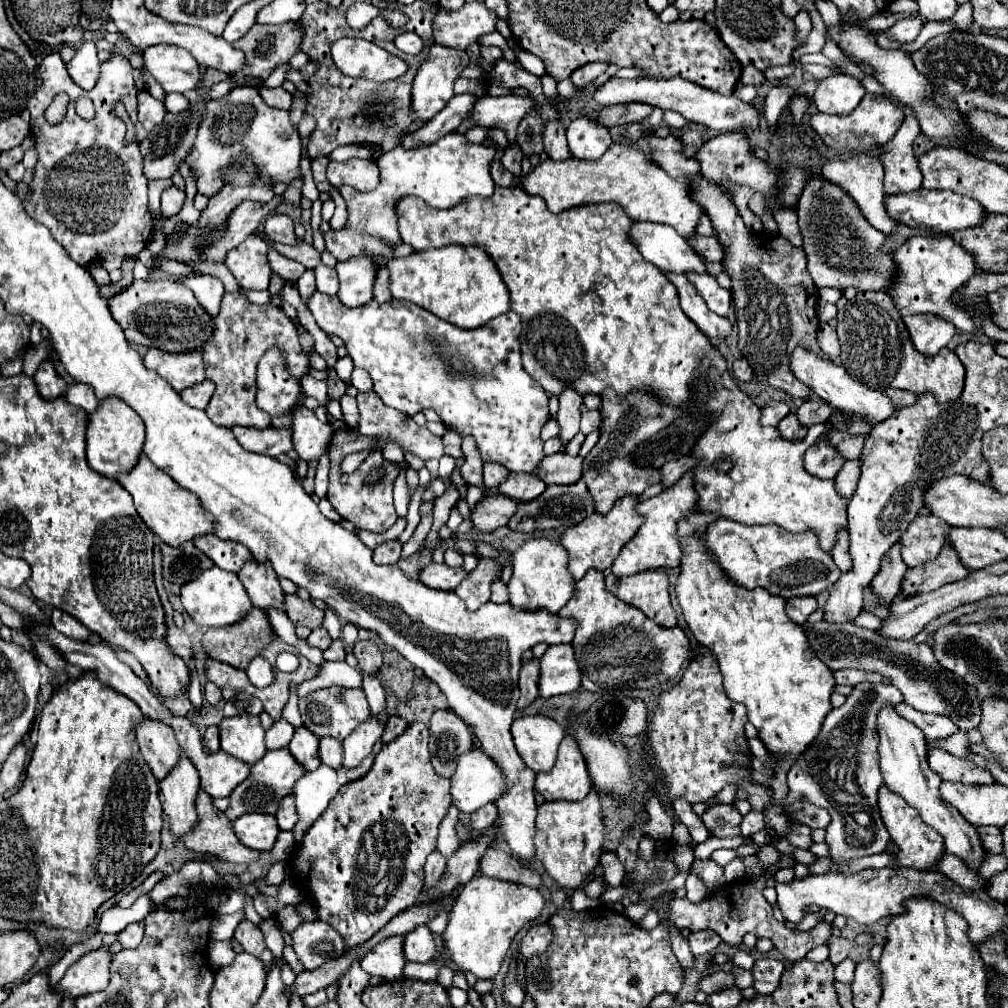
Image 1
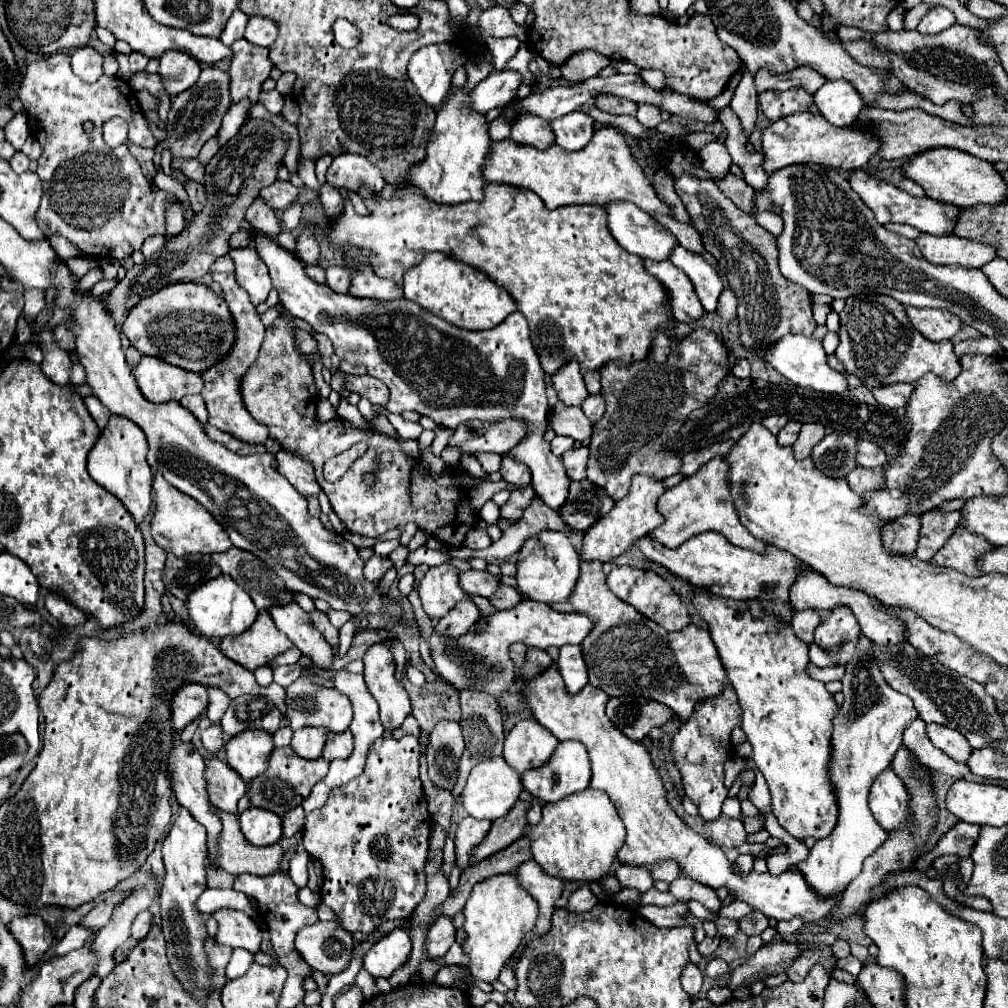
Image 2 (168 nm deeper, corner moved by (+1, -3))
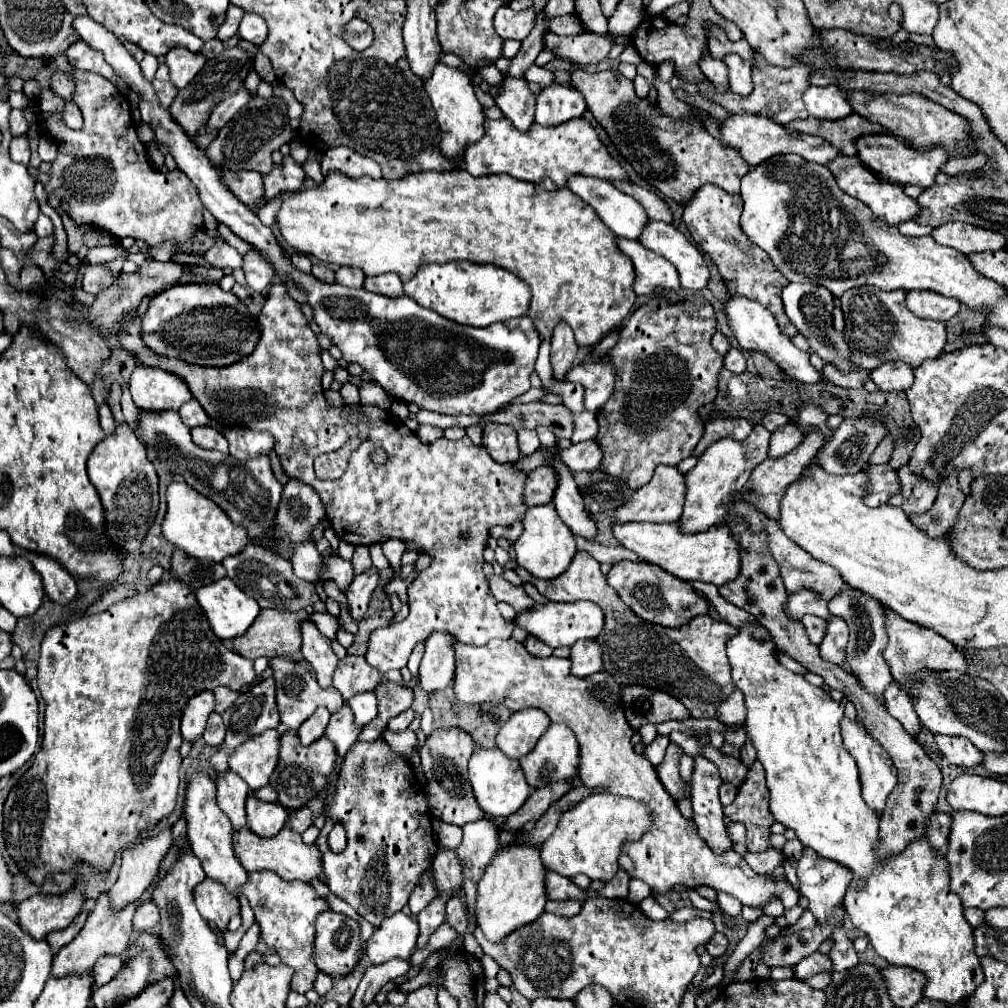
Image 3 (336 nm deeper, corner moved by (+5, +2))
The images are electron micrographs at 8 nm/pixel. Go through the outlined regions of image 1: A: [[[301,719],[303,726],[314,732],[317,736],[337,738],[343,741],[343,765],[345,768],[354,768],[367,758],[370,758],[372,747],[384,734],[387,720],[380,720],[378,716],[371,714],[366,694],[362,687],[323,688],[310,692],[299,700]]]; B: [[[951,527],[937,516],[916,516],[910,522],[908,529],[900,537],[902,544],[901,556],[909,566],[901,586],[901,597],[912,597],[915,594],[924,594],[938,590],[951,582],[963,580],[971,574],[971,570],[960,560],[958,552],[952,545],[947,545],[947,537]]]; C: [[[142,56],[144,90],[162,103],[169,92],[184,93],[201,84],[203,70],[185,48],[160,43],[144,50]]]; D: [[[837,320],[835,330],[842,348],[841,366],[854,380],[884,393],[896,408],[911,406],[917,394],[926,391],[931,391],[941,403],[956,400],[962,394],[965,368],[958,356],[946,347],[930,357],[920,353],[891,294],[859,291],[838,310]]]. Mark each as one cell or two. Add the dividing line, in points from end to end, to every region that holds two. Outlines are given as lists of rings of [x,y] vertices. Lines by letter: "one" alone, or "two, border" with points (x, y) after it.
A: two, border (371, 714), (356, 727), (342, 740)
B: two, border (946, 545), (932, 559), (909, 567)
C: two, border (144, 65), (155, 79), (166, 93)
D: two, border (882, 392), (887, 387), (891, 387), (906, 389), (916, 394)

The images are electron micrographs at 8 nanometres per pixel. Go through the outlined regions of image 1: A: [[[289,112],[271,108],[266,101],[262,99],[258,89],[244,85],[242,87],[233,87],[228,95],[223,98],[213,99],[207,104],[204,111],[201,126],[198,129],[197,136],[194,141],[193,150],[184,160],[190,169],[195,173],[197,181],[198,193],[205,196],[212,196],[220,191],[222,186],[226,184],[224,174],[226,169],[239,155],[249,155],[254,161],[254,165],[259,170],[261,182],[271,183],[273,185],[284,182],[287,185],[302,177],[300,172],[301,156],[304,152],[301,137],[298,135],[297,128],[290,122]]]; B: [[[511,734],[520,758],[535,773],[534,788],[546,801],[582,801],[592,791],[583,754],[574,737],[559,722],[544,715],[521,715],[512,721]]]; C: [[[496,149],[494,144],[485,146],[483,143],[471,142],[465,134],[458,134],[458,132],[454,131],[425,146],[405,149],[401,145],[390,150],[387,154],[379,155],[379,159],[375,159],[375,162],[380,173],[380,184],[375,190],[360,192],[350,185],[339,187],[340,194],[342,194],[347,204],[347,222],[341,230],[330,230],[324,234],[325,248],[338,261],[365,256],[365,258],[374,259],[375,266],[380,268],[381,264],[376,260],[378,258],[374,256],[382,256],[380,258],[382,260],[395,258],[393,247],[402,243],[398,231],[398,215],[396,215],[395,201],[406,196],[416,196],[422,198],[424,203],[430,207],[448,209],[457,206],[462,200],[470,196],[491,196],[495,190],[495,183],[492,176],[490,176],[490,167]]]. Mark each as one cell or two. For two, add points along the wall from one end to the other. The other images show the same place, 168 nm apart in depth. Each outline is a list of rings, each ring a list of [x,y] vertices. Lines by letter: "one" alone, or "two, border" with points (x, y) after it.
A: one
B: two, border (566, 732), (558, 744), (553, 765), (546, 771), (535, 773)
C: one

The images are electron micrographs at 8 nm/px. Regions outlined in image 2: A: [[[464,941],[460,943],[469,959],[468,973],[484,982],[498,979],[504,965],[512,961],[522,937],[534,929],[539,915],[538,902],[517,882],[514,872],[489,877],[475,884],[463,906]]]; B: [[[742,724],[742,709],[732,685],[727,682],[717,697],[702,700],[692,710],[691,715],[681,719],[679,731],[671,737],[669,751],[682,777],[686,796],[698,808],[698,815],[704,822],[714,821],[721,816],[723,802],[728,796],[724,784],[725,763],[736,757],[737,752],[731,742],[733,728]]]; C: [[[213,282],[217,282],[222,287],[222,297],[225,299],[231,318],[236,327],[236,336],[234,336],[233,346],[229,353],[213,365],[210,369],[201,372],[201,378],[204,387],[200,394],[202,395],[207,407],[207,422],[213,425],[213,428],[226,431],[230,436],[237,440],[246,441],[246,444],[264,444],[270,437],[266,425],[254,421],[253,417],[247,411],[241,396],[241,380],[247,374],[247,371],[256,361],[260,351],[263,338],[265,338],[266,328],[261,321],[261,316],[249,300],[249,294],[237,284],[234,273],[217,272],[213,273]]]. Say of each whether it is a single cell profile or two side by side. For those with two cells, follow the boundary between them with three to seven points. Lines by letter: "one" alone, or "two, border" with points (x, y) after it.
A: one
B: one
C: one

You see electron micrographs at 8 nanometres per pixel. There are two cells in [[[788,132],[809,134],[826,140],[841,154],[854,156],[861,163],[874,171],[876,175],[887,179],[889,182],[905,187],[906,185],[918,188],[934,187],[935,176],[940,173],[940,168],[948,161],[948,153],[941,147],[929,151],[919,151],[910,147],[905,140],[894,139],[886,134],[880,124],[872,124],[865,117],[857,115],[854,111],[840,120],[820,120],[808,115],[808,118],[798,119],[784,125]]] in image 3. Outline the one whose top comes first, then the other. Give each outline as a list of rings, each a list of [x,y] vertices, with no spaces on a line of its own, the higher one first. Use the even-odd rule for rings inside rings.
[[[854,111],[847,117],[840,120],[820,120],[808,115],[808,118],[798,119],[784,125],[788,132],[809,134],[818,136],[826,140],[841,154],[854,156],[856,158],[857,149],[855,139],[865,134],[884,133],[880,124],[872,124],[865,117],[857,115]]]
[[[884,133],[865,134],[855,139],[857,149],[856,158],[876,175],[887,179],[889,182],[905,187],[906,185],[918,188],[934,187],[935,176],[940,173],[940,168],[948,161],[948,153],[941,147],[929,151],[919,151],[910,147],[905,140],[894,139]]]

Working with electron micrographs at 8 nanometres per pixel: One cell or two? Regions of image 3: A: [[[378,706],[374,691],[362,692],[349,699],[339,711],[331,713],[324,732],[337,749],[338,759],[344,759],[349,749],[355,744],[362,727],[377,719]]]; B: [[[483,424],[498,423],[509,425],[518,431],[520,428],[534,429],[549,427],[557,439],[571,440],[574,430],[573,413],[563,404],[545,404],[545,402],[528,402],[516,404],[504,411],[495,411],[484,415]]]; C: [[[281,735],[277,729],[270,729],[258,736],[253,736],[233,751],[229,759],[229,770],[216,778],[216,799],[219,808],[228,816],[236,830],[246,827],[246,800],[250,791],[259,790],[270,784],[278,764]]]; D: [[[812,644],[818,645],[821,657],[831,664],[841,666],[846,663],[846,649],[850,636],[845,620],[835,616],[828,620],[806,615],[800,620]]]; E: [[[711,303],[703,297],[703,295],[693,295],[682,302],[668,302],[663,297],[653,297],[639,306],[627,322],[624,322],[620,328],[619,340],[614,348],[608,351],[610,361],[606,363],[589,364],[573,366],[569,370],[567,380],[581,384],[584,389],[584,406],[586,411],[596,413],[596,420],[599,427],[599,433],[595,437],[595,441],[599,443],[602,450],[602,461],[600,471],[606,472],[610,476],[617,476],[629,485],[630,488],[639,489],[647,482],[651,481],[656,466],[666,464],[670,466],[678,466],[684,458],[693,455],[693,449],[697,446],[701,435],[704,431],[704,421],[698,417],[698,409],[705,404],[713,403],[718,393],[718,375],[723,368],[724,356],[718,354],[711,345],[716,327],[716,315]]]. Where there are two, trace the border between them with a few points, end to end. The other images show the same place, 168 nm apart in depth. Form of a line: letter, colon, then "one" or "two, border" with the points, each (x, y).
A: two, border (345, 703), (352, 710), (354, 721), (361, 727)
B: one
C: two, border (230, 769), (244, 781), (250, 790)
D: two, border (828, 621), (825, 625), (825, 633), (820, 641), (820, 645)
E: two, border (611, 361), (616, 375), (613, 391), (596, 413)

